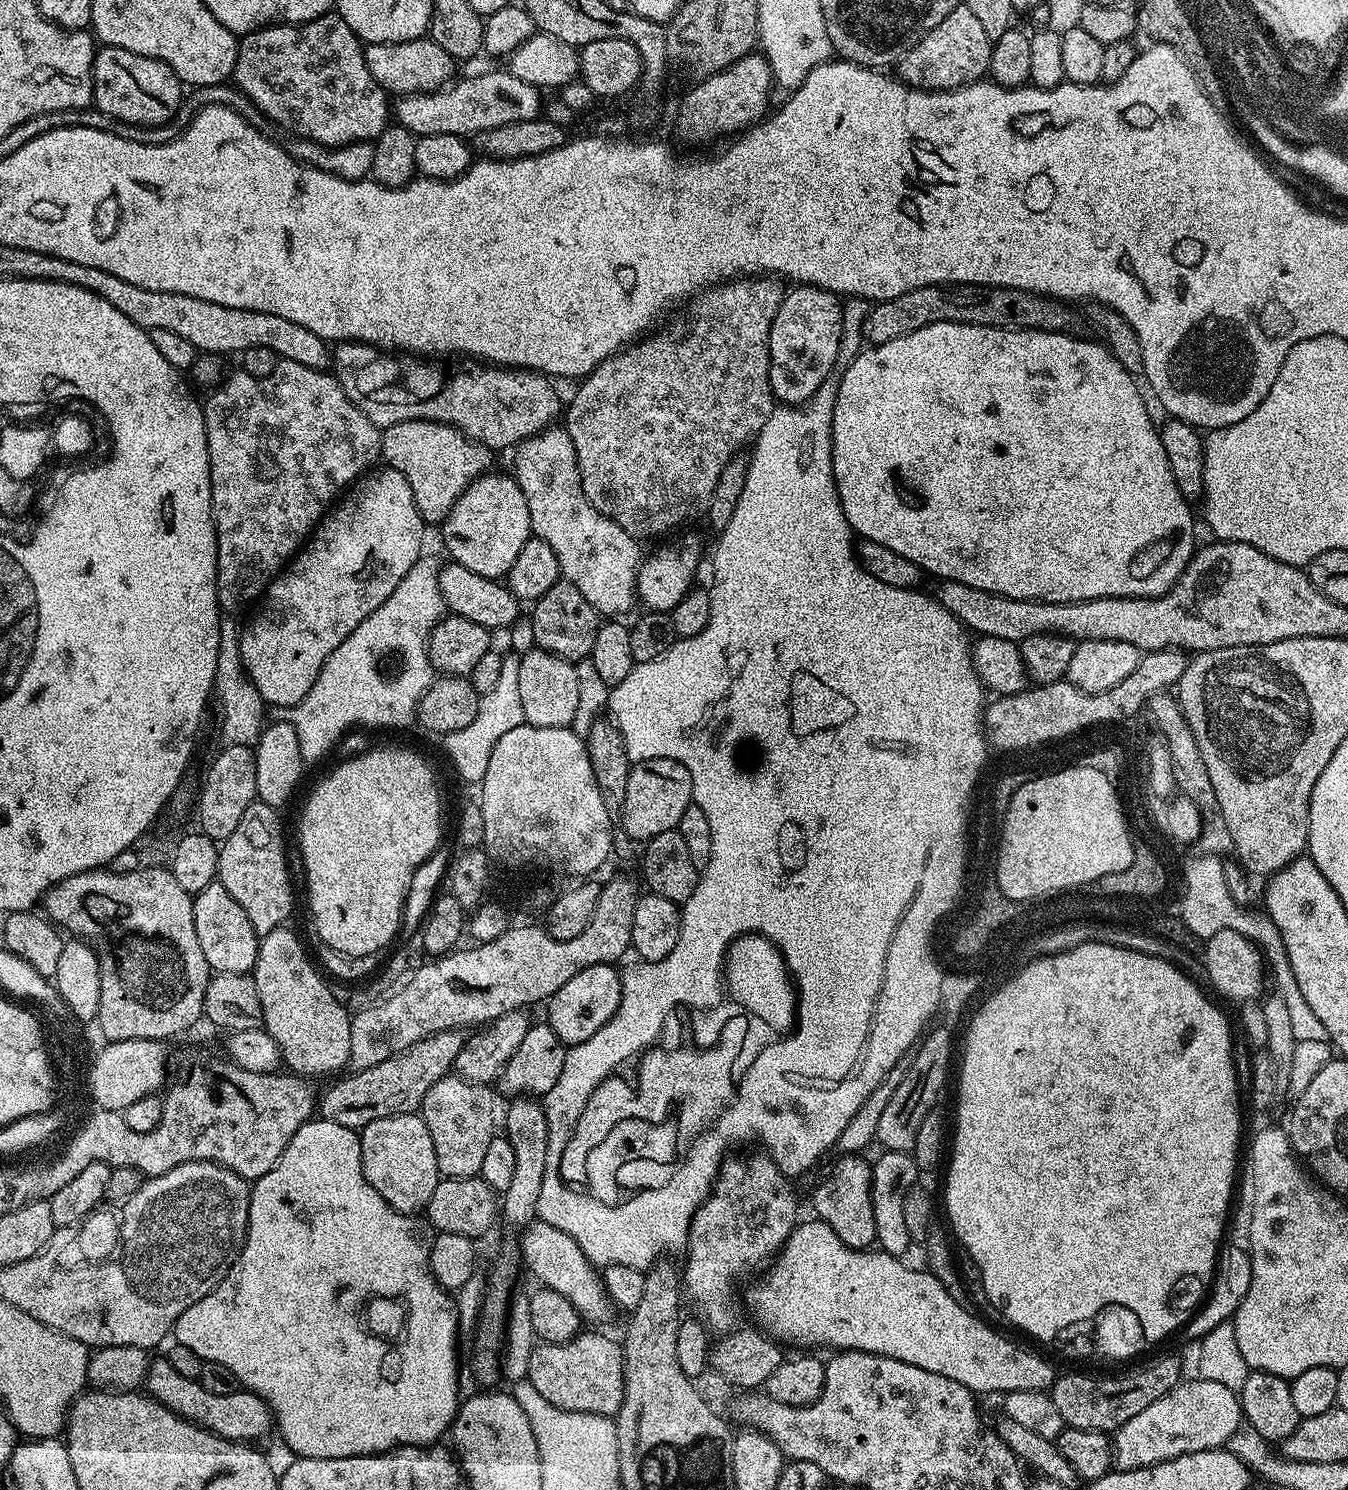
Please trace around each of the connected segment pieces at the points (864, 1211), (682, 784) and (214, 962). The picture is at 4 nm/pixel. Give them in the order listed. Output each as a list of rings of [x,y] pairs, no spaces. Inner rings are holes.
[[[844,1154],[828,1172],[828,1177],[812,1192],[812,1204],[816,1207],[815,1219],[820,1220],[842,1242],[851,1248],[868,1250],[876,1244],[874,1230],[874,1202],[872,1201],[872,1165],[860,1154]]]
[[[654,758],[633,763],[630,782],[626,782],[626,802],[618,813],[618,824],[632,840],[647,842],[666,830],[676,829],[682,814],[694,803],[692,798],[692,779],[682,766],[666,758]]]
[[[213,882],[201,892],[195,893],[192,901],[194,906],[194,930],[198,930],[198,942],[202,945],[202,954],[206,954],[206,962],[213,973],[229,972],[243,976],[251,973],[256,966],[260,936],[256,928],[246,918],[246,910],[230,898],[226,886]]]

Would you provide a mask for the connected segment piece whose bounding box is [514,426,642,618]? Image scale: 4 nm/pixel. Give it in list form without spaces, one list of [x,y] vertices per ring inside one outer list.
[[[553,426],[545,428],[539,436],[531,436],[529,440],[523,440],[515,449],[516,455],[516,472],[514,478],[518,482],[518,486],[522,490],[522,494],[526,494],[526,506],[530,506],[530,526],[532,527],[532,536],[535,539],[547,542],[550,550],[554,550],[554,555],[558,558],[558,566],[563,579],[569,580],[574,586],[578,586],[582,598],[586,598],[586,602],[590,602],[590,606],[594,606],[594,610],[604,618],[624,618],[624,615],[631,610],[632,607],[637,607],[638,597],[636,594],[636,575],[640,573],[642,563],[642,551],[638,545],[637,537],[626,534],[626,530],[622,530],[622,526],[618,526],[610,518],[606,518],[598,510],[594,510],[594,506],[590,506],[590,502],[586,498],[586,494],[582,490],[582,478],[578,470],[578,462],[574,454],[574,442],[570,442],[570,434],[567,428],[563,426]]]

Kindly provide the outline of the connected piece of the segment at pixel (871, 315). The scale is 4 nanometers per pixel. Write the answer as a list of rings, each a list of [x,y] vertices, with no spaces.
[[[935,284],[910,290],[910,294],[902,294],[898,298],[873,303],[864,319],[864,339],[872,346],[894,342],[894,338],[902,338],[934,322],[981,324],[991,328],[1039,328],[1042,332],[1059,332],[1069,327],[1067,325],[1068,308],[1067,303],[1053,300],[1050,296],[1040,296],[1036,292],[1023,292],[1017,288],[986,288],[983,284]]]

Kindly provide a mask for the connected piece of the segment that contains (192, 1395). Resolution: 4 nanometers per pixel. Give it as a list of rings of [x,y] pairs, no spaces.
[[[167,1358],[153,1359],[149,1363],[146,1392],[153,1400],[165,1404],[183,1420],[189,1420],[199,1428],[205,1428],[206,1431],[227,1440],[260,1442],[256,1440],[263,1441],[269,1435],[267,1432],[274,1428],[274,1417],[267,1402],[255,1392],[241,1390],[234,1394],[210,1394],[210,1390],[204,1389],[199,1380],[191,1380],[178,1374]]]

